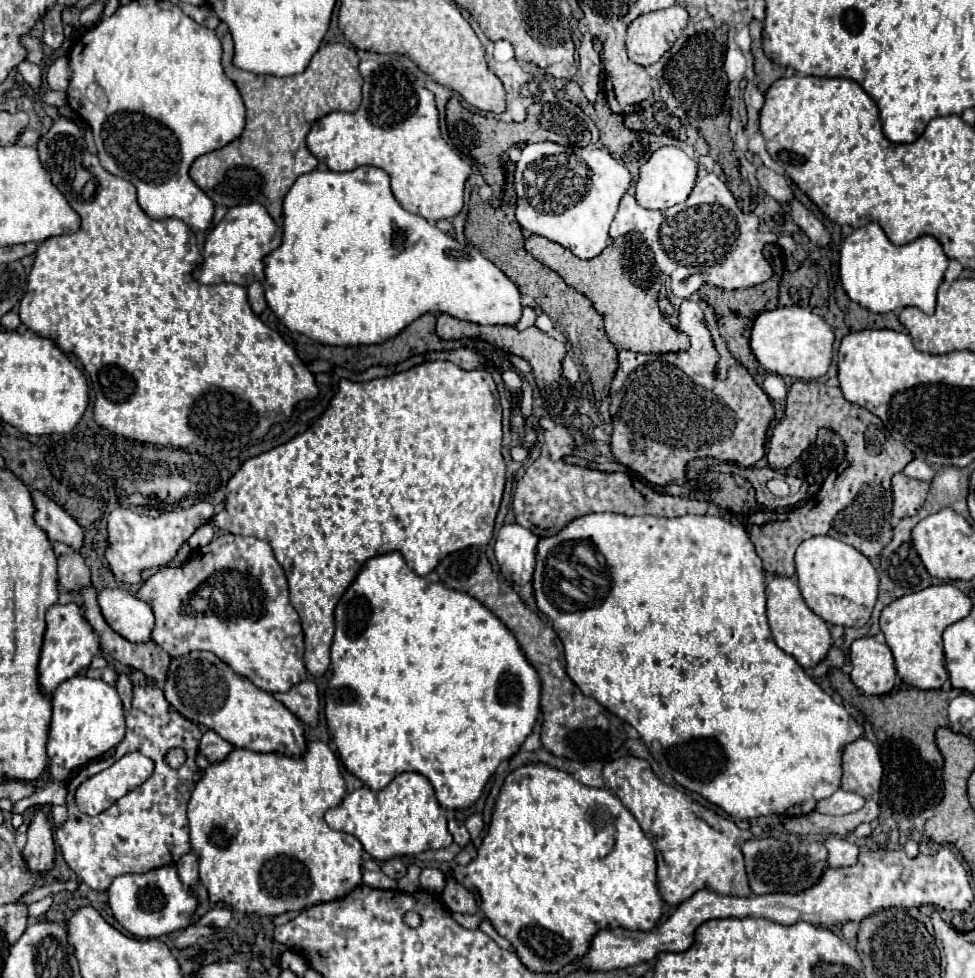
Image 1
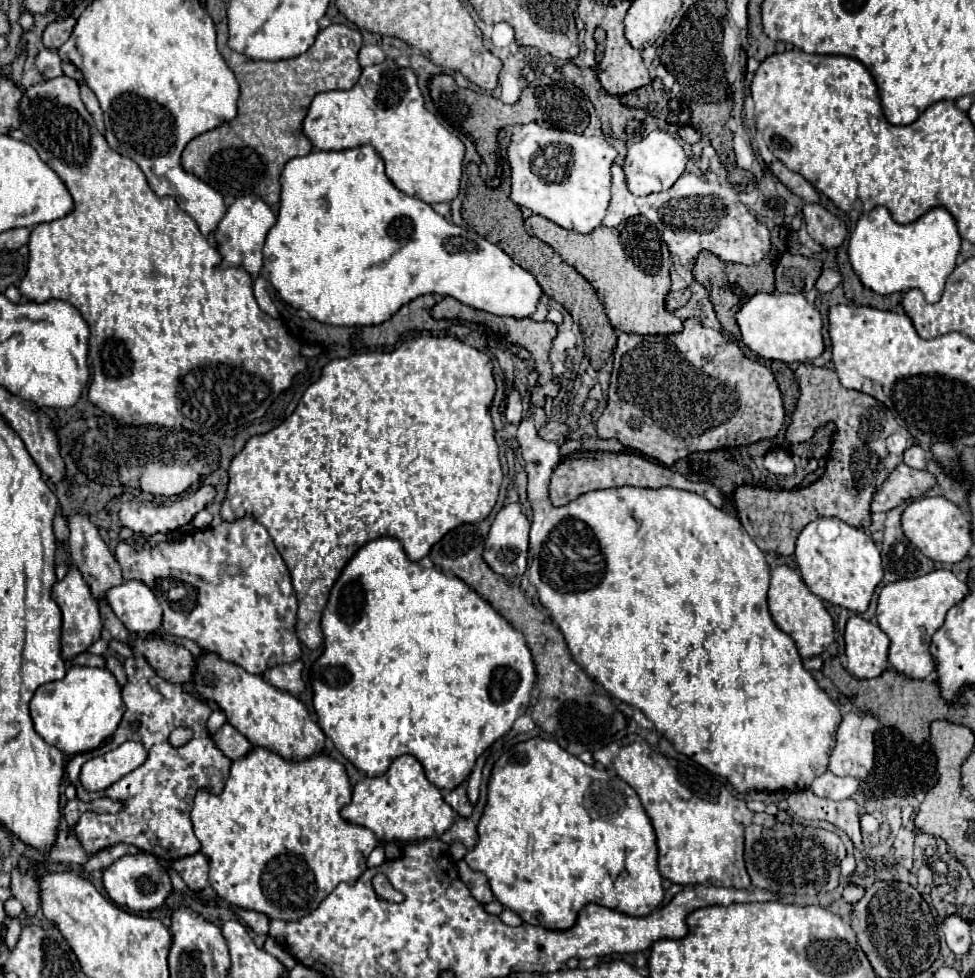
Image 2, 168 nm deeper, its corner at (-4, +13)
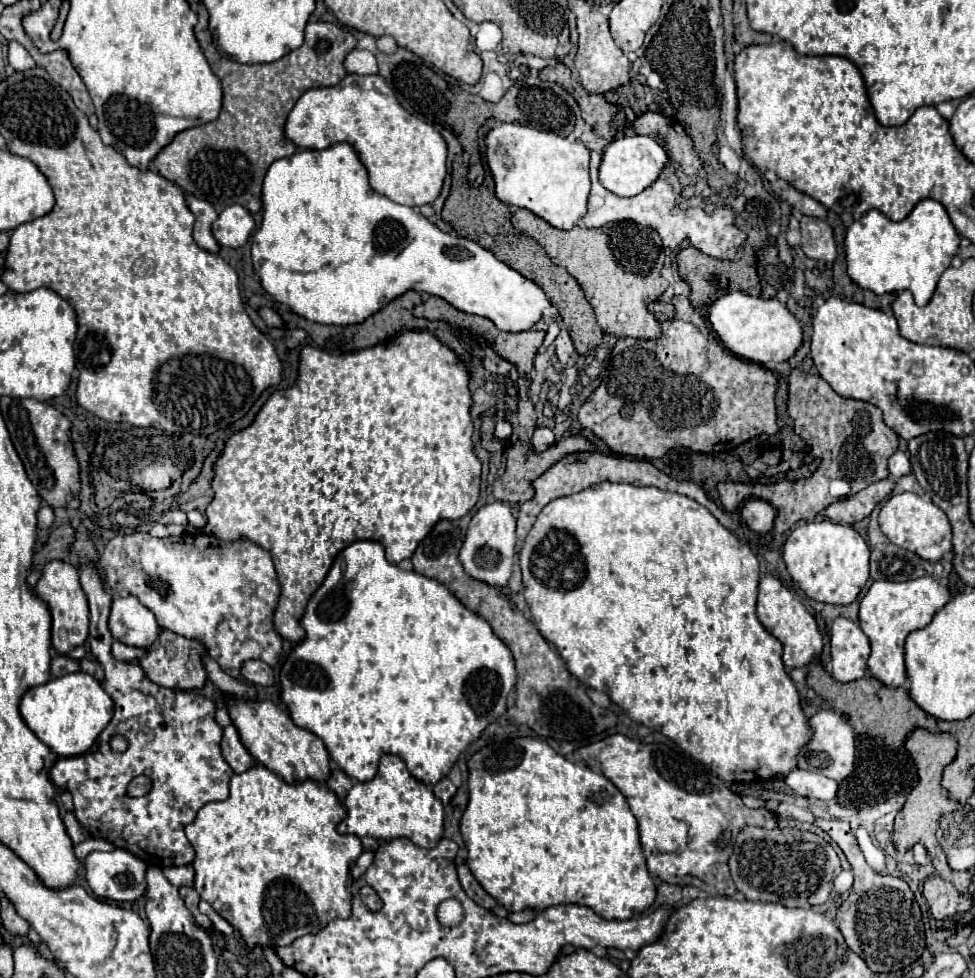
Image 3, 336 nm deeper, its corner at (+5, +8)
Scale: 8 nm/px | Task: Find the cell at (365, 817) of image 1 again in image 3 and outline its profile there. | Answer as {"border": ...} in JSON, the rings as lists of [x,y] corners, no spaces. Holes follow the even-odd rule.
{"border":[[[382,755],[380,759],[380,767],[378,773],[372,781],[366,783],[356,783],[350,791],[348,797],[344,801],[346,805],[346,819],[338,825],[340,833],[352,833],[356,837],[374,837],[374,839],[396,839],[396,837],[406,837],[412,843],[416,843],[418,847],[436,847],[436,843],[442,839],[442,821],[444,821],[444,809],[442,809],[442,801],[432,793],[432,789],[428,789],[422,781],[414,779],[410,775],[410,771],[406,769],[404,761],[398,755]]]}

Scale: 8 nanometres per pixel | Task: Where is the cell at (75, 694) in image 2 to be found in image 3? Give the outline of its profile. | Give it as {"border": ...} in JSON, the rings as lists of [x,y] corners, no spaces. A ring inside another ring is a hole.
{"border":[[[76,671],[32,687],[20,701],[20,715],[28,729],[58,757],[86,753],[114,715],[114,703],[102,685],[88,673]]]}

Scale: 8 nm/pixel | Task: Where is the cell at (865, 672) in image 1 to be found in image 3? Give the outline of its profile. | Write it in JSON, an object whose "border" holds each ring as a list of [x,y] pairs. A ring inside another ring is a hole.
{"border":[[[836,617],[830,629],[832,649],[832,677],[848,683],[862,679],[866,673],[866,659],[870,655],[870,641],[864,631],[846,617]]]}

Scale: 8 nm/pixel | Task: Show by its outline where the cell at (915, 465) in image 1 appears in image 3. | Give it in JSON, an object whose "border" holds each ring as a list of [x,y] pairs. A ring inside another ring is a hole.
{"border":[[[896,451],[890,459],[888,459],[888,471],[890,471],[890,477],[894,479],[900,479],[904,475],[908,475],[912,469],[910,469],[910,457],[908,453],[904,451]]]}

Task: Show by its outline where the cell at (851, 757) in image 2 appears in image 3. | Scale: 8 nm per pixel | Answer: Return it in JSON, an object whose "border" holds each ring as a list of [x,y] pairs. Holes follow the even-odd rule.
{"border":[[[822,709],[818,713],[814,713],[808,719],[808,725],[812,727],[812,737],[810,741],[800,749],[796,761],[798,761],[798,769],[804,771],[814,771],[814,773],[822,773],[830,779],[842,781],[852,773],[854,767],[854,757],[856,757],[856,745],[854,745],[854,733],[850,723],[846,721],[846,717],[838,715],[836,711],[830,709]]]}

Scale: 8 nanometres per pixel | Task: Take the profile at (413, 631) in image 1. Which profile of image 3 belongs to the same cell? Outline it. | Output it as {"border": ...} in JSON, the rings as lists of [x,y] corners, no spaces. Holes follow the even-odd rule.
{"border":[[[354,541],[346,549],[342,549],[326,575],[324,583],[318,587],[318,591],[310,597],[304,615],[300,619],[300,625],[306,631],[306,637],[292,647],[292,651],[284,657],[280,667],[280,699],[288,707],[292,721],[318,735],[324,745],[328,747],[330,757],[340,765],[340,769],[346,771],[356,781],[370,781],[376,775],[378,759],[386,753],[400,755],[408,767],[408,771],[422,783],[434,785],[438,779],[442,779],[450,767],[456,763],[460,753],[478,739],[478,735],[496,721],[506,711],[506,697],[510,689],[516,683],[516,669],[514,659],[510,655],[510,649],[494,635],[492,627],[478,615],[474,615],[470,609],[462,607],[458,599],[442,587],[436,579],[428,579],[424,575],[418,575],[416,571],[400,571],[396,565],[388,563],[384,557],[384,547],[376,541]]]}

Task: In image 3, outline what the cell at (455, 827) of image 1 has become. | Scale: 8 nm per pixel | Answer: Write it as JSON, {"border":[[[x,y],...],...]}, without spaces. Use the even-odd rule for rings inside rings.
{"border":[[[442,777],[442,779],[432,787],[432,791],[434,791],[434,795],[436,795],[438,799],[442,799],[442,803],[448,803],[448,801],[454,797],[456,787],[454,787],[454,783],[452,783],[448,777]]]}

